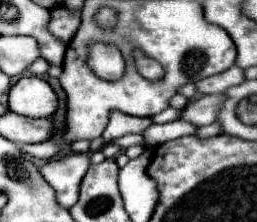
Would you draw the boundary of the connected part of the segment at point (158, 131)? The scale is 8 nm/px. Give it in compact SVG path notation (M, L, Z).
M175 120L175 122L169 122L169 124L151 124L143 132L143 138L145 138L147 150L155 150L159 144L165 144L167 140L175 140L175 138L181 138L181 136L189 136L195 130L197 130L197 126L187 124L183 120Z

